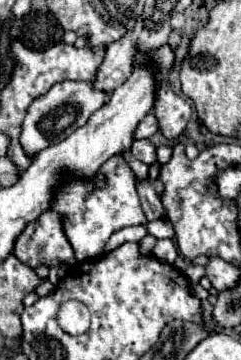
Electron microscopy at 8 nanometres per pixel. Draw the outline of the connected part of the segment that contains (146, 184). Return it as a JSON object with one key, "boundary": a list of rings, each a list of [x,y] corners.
{"boundary":[[[149,166],[147,178],[137,180],[137,192],[139,192],[141,206],[143,206],[143,212],[145,212],[145,216],[147,216],[149,222],[159,220],[165,214],[163,206],[161,206],[161,200],[159,200],[155,188],[153,188],[153,182],[155,182],[157,176],[159,176],[159,166]]]}

